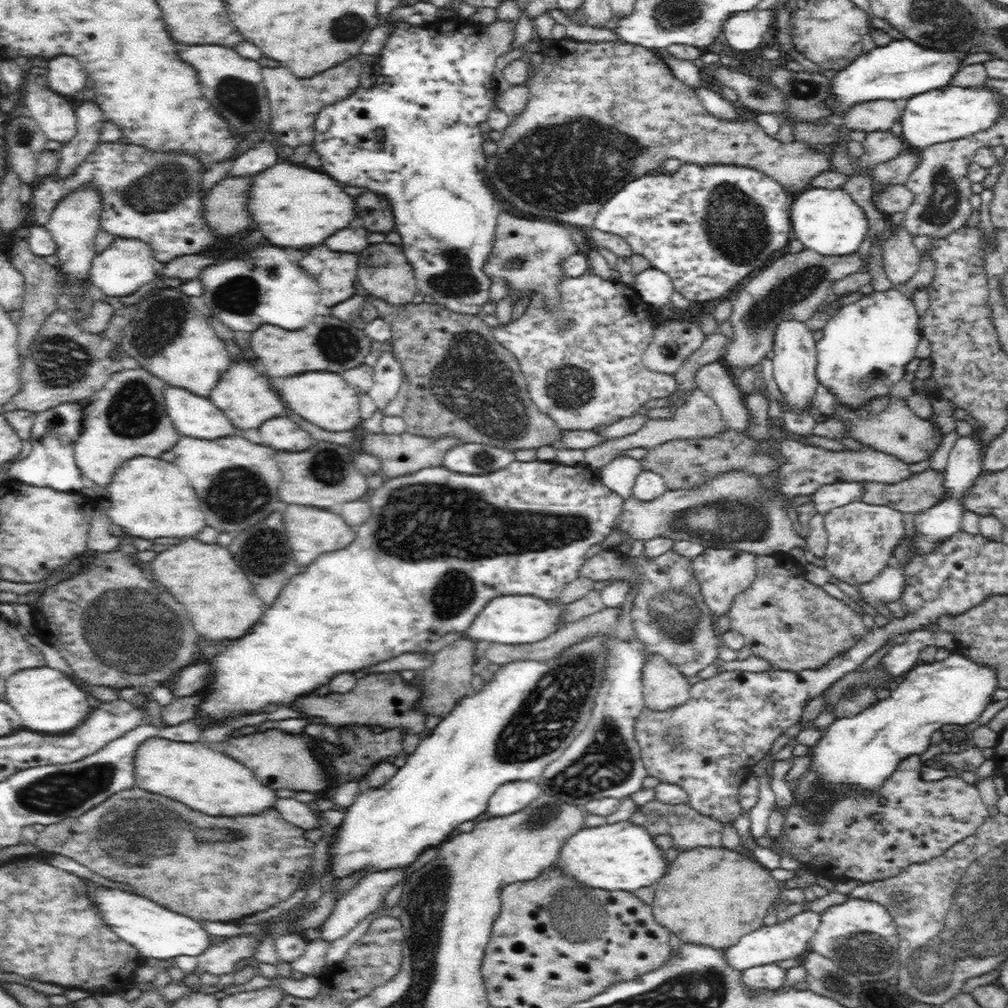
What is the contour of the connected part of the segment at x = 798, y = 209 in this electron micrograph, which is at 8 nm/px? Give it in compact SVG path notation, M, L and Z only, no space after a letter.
M807 188L798 192L789 208L791 234L804 246L821 256L844 256L858 250L868 229L862 207L856 205L845 191Z

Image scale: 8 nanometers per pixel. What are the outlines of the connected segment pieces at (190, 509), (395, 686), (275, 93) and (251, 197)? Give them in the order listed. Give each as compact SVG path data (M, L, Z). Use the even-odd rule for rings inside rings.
M132 458L123 463L112 478L110 486L104 489L103 496L108 499L110 508L106 508L108 516L116 526L122 526L129 537L146 538L196 538L202 528L206 528L206 516L200 510L199 498L192 484L186 480L186 476L180 472L180 467L170 464L170 460L160 458Z
M399 673L364 675L356 679L353 687L345 693L304 694L296 696L286 707L304 716L323 718L327 725L346 727L349 725L380 725L385 729L404 726L413 733L423 735L427 732L430 721L424 714L411 710L413 702L419 697L416 686L409 685L399 677Z
M358 56L358 60L348 60L308 78L294 76L284 68L264 68L261 75L269 100L272 133L277 144L293 148L304 142L311 145L314 140L314 116L322 106L348 96L359 85L358 75L363 66Z
M281 156L272 166L262 169L250 179L250 186L245 190L245 214L254 222L256 230L274 246L286 248L286 250L306 250L310 246L322 244L328 236L332 236L336 230L346 228L348 222L354 218L352 200L338 188L334 180L328 180L328 176L312 172L308 168L296 168L288 161L288 157Z

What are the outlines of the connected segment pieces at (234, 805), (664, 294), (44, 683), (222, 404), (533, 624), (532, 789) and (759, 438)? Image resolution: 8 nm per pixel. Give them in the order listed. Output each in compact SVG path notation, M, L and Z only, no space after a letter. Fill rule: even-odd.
M150 736L137 744L131 763L133 788L170 798L210 816L258 812L272 807L276 798L274 789L260 781L249 768L199 741L178 742Z
M650 268L636 275L633 290L650 309L664 308L670 304L674 292L673 282L667 274Z
M49 667L18 671L8 680L6 700L22 716L22 726L42 734L65 735L78 729L94 710L88 694L74 682Z
M232 364L232 368L220 378L219 382L215 384L215 387L210 390L208 398L212 402L213 406L217 408L229 420L232 422L232 426L238 430L238 432L250 432L250 430L258 430L262 426L262 422L270 420L270 418L276 418L282 414L282 408L280 408L280 402L278 398L266 388L266 384L270 384L260 378L252 368L248 366L240 366L240 364Z
M498 596L490 600L474 618L472 625L463 633L471 642L522 645L534 644L556 632L556 618L562 605L544 602L528 596Z
M532 779L502 784L489 798L488 816L504 817L520 812L541 794L538 783Z
M749 394L744 397L744 403L747 409L748 420L745 429L743 430L744 438L748 439L751 447L747 450L747 458L749 460L765 460L767 462L767 469L765 471L758 471L758 469L754 469L754 467L750 467L750 465L738 465L737 468L728 469L723 473L718 473L717 475L708 477L705 481L702 481L700 484L692 485L686 488L679 489L670 489L668 492L665 492L660 496L660 498L656 498L656 500L651 500L650 502L644 502L643 500L638 500L638 498L632 496L627 498L623 502L623 510L621 513L621 519L618 520L618 529L622 532L626 532L626 534L630 534L632 538L648 540L653 536L658 535L668 535L668 537L672 537L672 539L676 540L687 540L702 543L706 548L715 548L715 549L734 549L740 550L742 552L748 552L750 554L754 554L757 556L762 555L785 555L791 548L794 548L796 545L802 545L806 548L806 543L804 543L804 539L798 535L794 531L794 522L792 522L792 518L790 518L790 514L788 514L788 502L792 500L793 496L788 495L786 491L784 491L784 481L782 481L782 476L784 476L784 468L785 458L781 455L780 452L780 441L784 436L784 433L781 432L779 424L772 425L773 419L768 416L768 401L763 396L759 394Z

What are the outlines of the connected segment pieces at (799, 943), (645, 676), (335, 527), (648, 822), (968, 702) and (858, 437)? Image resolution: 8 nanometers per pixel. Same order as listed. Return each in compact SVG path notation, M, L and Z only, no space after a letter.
M802 911L783 922L777 922L770 926L764 925L762 928L743 936L738 944L723 950L722 960L734 972L742 972L748 968L766 966L766 964L775 964L780 960L792 960L809 949L811 941L819 930L820 921L819 914Z
M644 653L641 682L643 701L648 709L664 711L690 700L693 686L690 680L662 656Z
M286 506L284 510L284 526L288 536L290 553L298 565L307 567L318 556L343 549L354 540L355 532L334 512L326 512L320 508L302 508L302 506Z
M654 800L635 808L627 820L632 826L643 828L652 840L658 836L668 836L676 852L688 852L698 847L720 848L723 846L723 825L711 818L698 814L688 802L664 804Z
M956 652L943 662L915 667L898 681L898 686L891 690L889 698L876 700L872 706L862 709L856 716L837 718L829 726L827 736L814 748L809 748L809 754L813 756L812 763L808 771L797 780L795 795L805 797L809 782L814 779L822 779L825 782L824 786L829 784L829 787L822 786L824 794L814 796L820 803L831 799L842 783L858 783L868 789L878 786L902 757L910 753L921 754L930 742L931 735L942 726L961 726L977 721L986 705L990 703L990 696L995 690L995 678L991 671L976 667Z
M883 396L872 398L860 406L849 406L845 402L834 402L832 414L827 418L833 418L841 424L843 432L856 442L874 447L879 451L890 453L906 462L916 463L930 457L941 440L938 428L930 423L929 419L920 418L911 409L907 396Z

